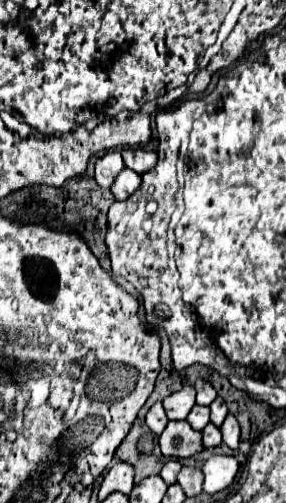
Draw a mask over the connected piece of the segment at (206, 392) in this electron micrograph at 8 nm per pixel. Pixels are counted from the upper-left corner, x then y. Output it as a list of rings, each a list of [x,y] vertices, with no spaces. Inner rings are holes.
[[[199,379],[199,381],[195,381],[195,391],[197,391],[197,405],[211,405],[213,401],[215,401],[215,397],[217,397],[217,393],[213,391],[213,387],[209,387],[209,383],[207,381],[203,381],[203,379]]]

